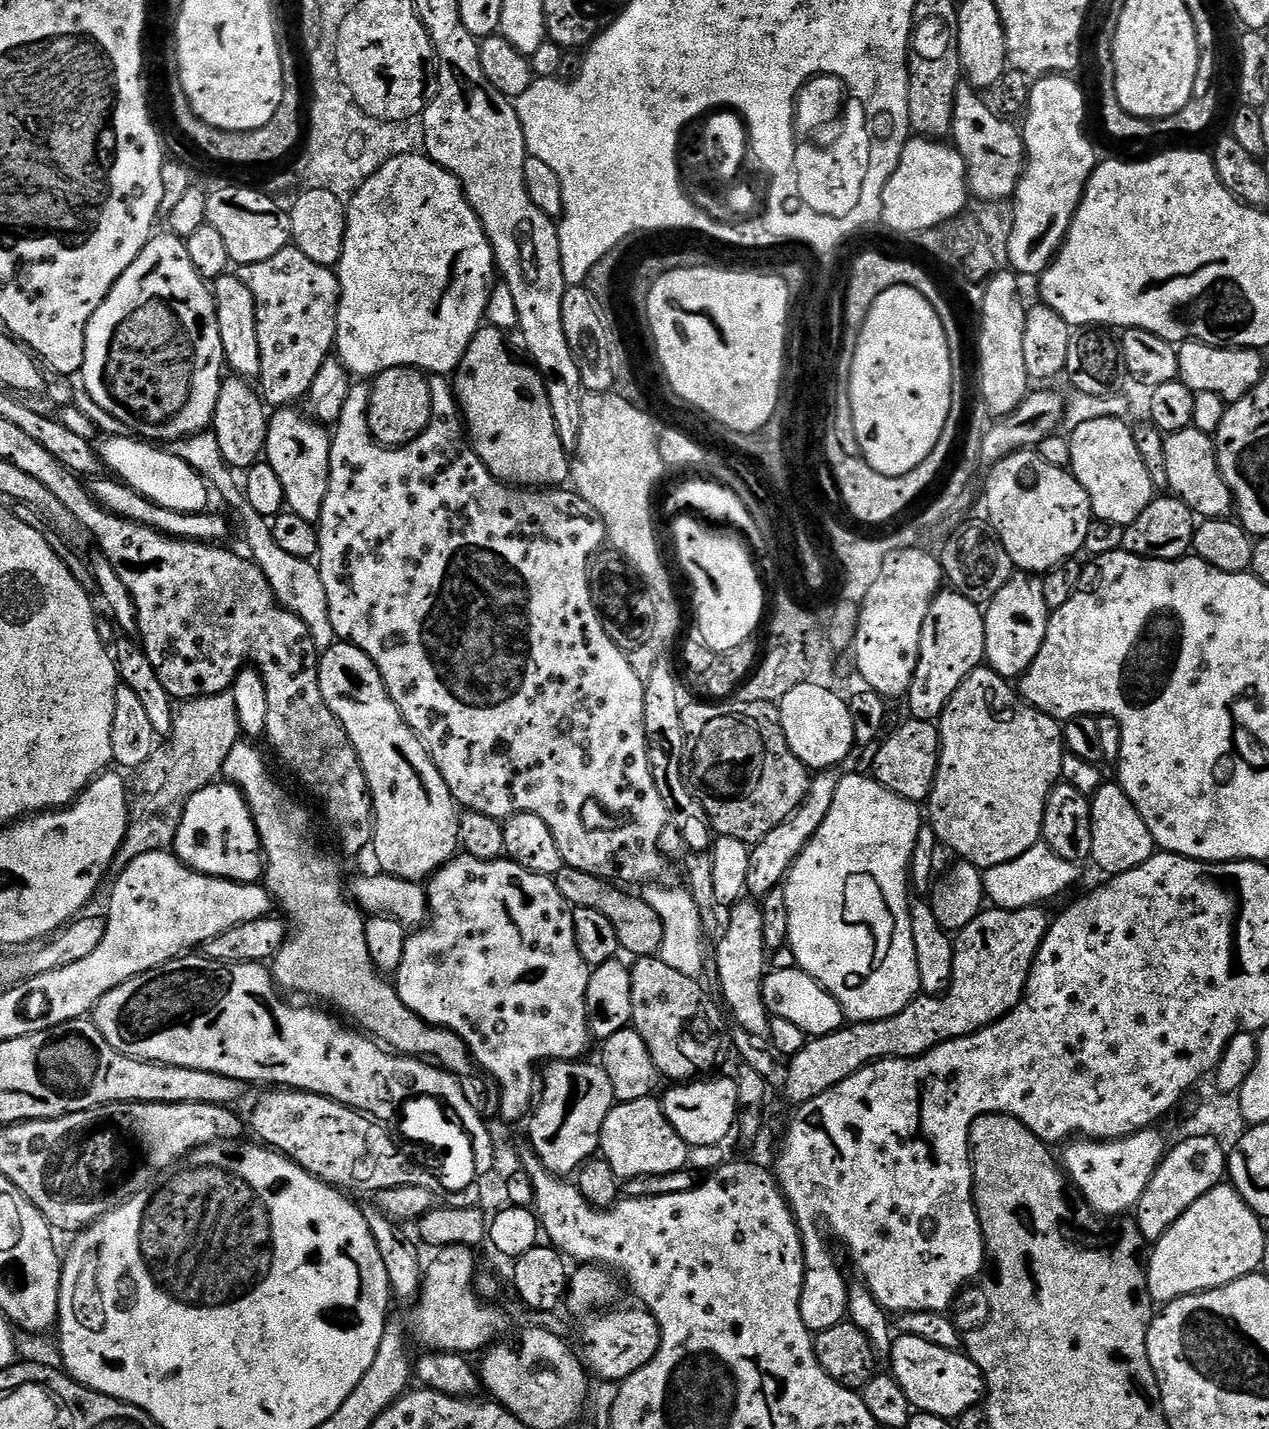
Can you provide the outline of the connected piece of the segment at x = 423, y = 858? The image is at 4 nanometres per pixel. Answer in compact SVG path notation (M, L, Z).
M336 642L322 652L320 689L326 706L330 706L358 754L372 795L374 823L370 852L376 855L376 860L380 863L379 871L383 875L397 876L403 880L427 881L433 872L457 855L460 848L460 812L438 766L434 766L430 754L424 749L424 743L418 738L418 734L414 734L414 730L390 698L375 662L358 646Z

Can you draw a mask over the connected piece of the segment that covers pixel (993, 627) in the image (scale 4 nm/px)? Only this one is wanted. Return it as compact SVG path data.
M1013 574L1010 582L1006 582L1006 586L994 594L983 613L987 667L993 668L1009 682L1019 681L1034 658L1038 658L1038 650L1042 650L1042 642L1046 638L1050 610L1046 606L1043 579L1036 574Z

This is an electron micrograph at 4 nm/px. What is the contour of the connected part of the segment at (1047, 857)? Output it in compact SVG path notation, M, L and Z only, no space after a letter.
M1038 843L1026 853L1001 866L987 868L981 875L985 899L995 908L1024 909L1046 904L1046 901L1072 887L1080 878L1081 865L1066 862L1050 850L1048 844Z

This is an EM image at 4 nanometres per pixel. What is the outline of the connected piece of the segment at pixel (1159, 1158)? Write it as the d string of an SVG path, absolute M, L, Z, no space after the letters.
M1156 1126L1141 1128L1121 1140L1076 1138L1063 1145L1062 1167L1076 1191L1095 1212L1105 1218L1116 1218L1135 1209L1146 1186L1150 1186L1150 1178L1154 1178L1154 1170L1158 1170L1170 1147L1158 1129Z

